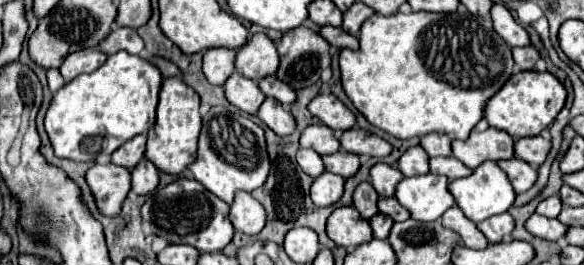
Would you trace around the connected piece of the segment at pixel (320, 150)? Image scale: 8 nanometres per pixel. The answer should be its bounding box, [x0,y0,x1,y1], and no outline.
[301,124,341,156]

